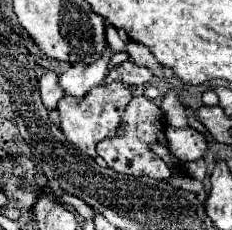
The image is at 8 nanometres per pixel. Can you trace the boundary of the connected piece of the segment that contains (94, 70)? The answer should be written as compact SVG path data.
M107 47L105 49L105 55L91 63L91 65L73 65L69 67L61 77L61 89L65 91L65 95L69 97L85 97L85 93L89 93L89 89L97 87L103 83L105 75L107 75L107 63L109 63L109 55L111 55L111 49Z

